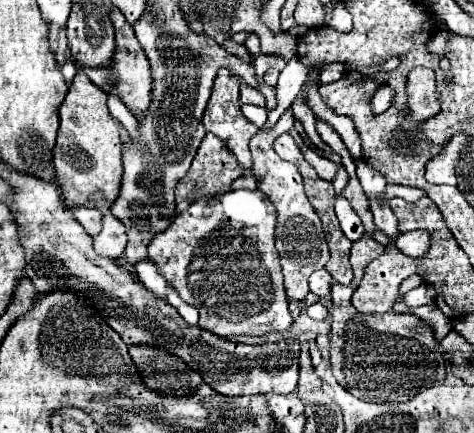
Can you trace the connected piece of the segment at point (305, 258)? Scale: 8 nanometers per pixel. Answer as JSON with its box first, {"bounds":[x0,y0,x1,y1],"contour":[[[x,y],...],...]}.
{"bounds":[250,108,328,300],"contour":[[[288,108],[278,124],[274,126],[272,132],[258,132],[252,140],[250,140],[250,152],[254,158],[254,176],[258,180],[258,188],[270,198],[270,202],[276,206],[278,210],[278,226],[276,226],[276,250],[282,258],[282,268],[284,268],[284,286],[286,286],[286,294],[290,300],[304,300],[304,296],[308,294],[308,278],[314,270],[320,270],[326,266],[328,262],[328,246],[326,246],[326,236],[320,224],[318,214],[314,212],[312,204],[308,202],[306,194],[304,194],[304,186],[302,186],[302,178],[298,174],[298,168],[286,160],[282,160],[272,144],[274,140],[288,132],[294,126],[294,112],[292,108]]]}

